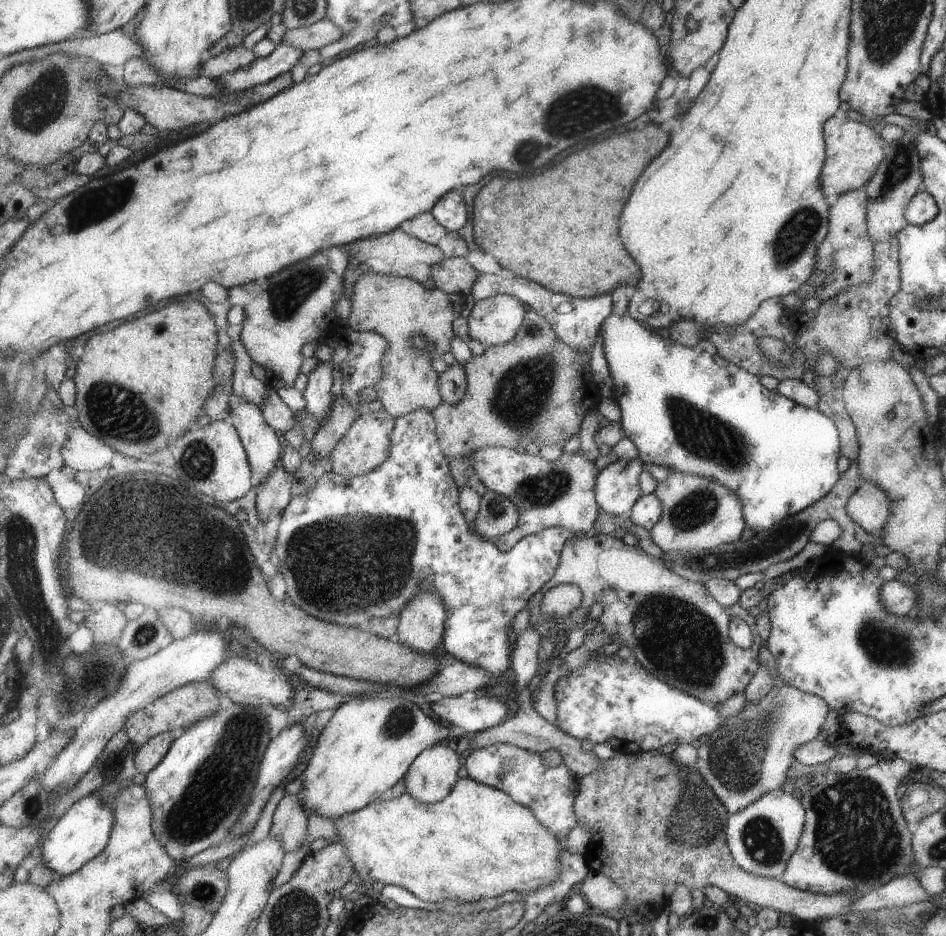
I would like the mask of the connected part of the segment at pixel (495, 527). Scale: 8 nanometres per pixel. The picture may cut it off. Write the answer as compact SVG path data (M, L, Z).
M488 492L482 497L479 516L475 518L472 528L479 536L504 536L519 524L519 508L503 494Z

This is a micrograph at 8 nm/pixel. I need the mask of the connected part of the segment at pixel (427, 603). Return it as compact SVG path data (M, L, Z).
M421 590L403 608L397 639L413 651L435 654L435 648L445 640L447 604L437 590Z

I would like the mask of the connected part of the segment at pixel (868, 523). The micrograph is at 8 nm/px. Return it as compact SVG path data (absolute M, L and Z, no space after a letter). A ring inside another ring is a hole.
M862 482L845 502L847 517L875 537L879 528L887 524L890 508L885 492L873 482Z

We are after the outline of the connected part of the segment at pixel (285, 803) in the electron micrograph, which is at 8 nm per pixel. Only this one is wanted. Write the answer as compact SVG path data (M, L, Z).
M284 794L274 813L269 834L273 838L281 838L286 852L297 850L305 844L309 836L308 818L309 812L303 808L301 800Z

